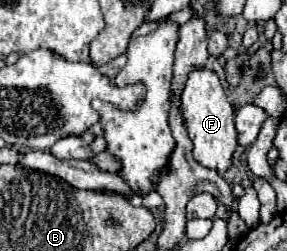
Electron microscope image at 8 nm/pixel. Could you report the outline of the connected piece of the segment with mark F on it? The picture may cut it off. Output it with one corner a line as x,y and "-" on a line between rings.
197,69
189,75
187,85
181,95
181,111
189,139
193,141
193,159
217,173
225,173
231,167
233,153
237,149
237,131
233,123
233,107
227,101
225,89
221,87
217,75
209,69

